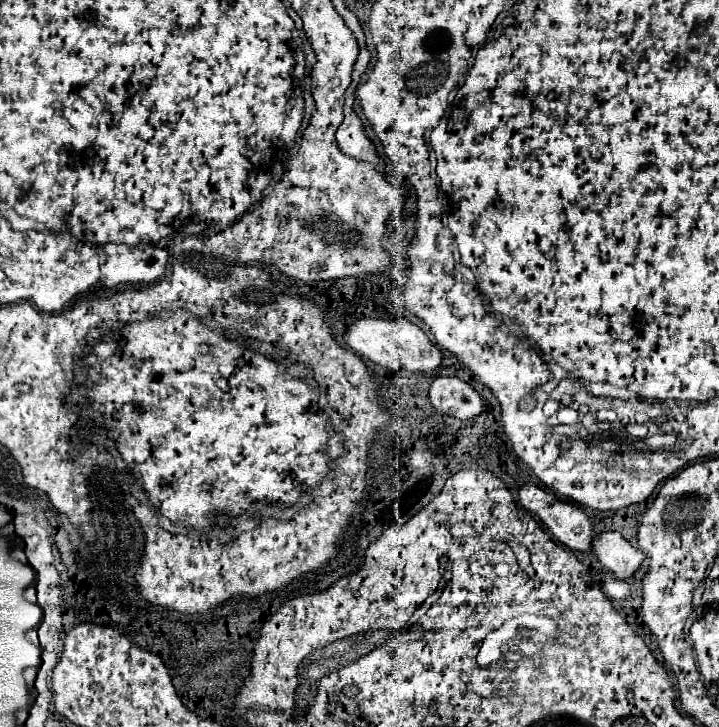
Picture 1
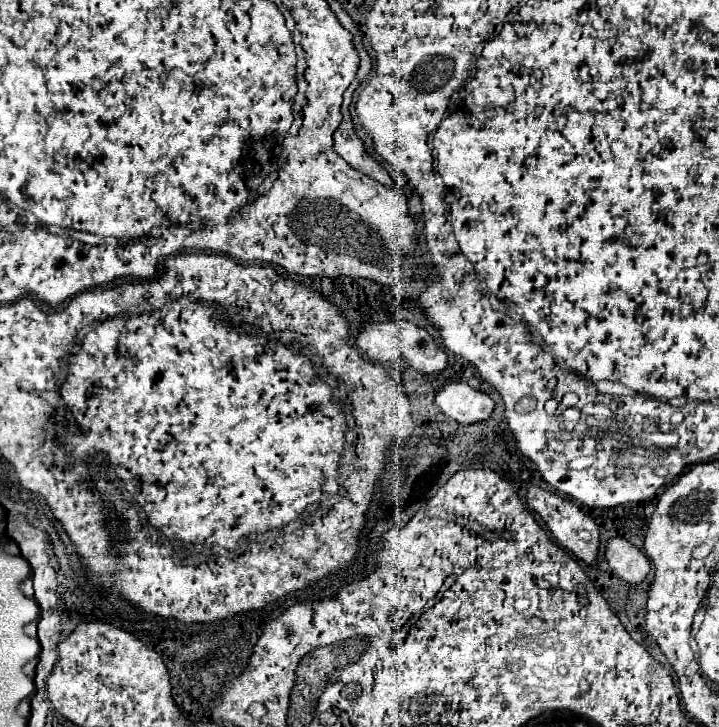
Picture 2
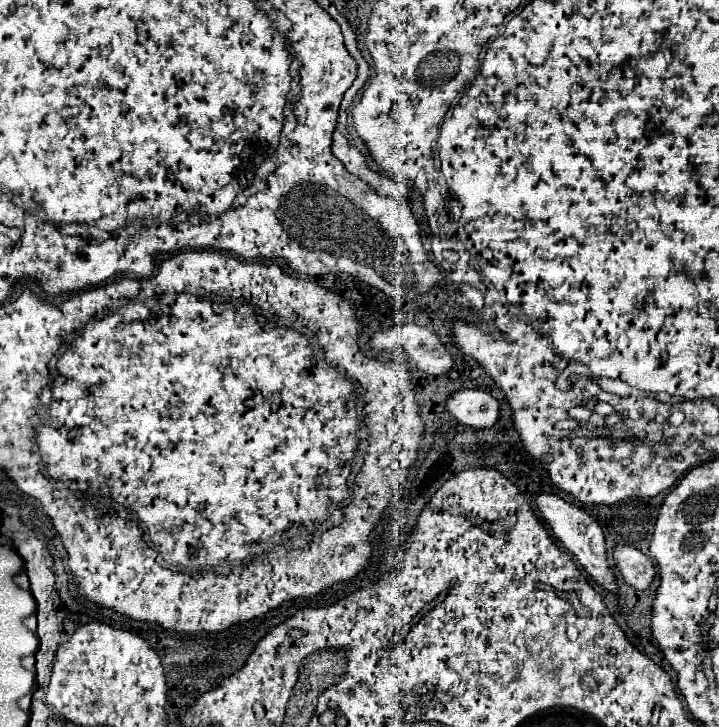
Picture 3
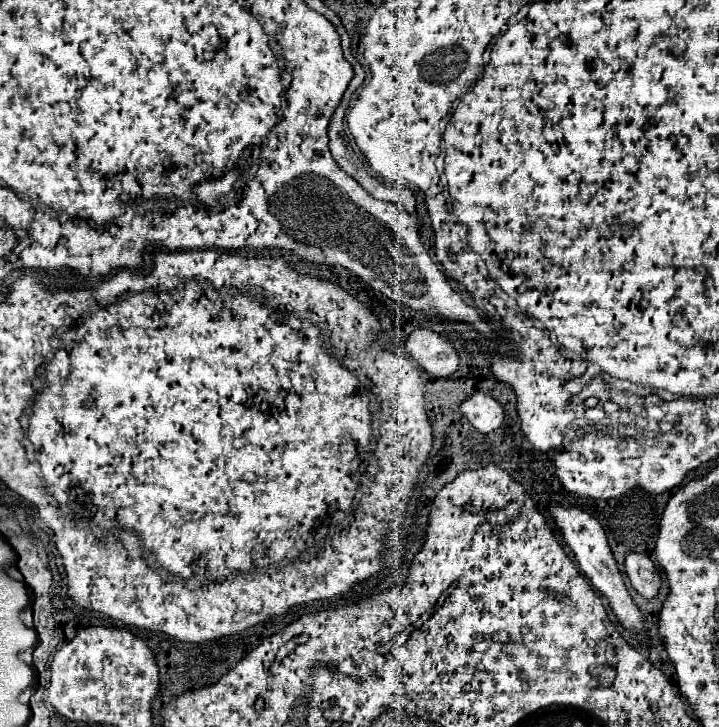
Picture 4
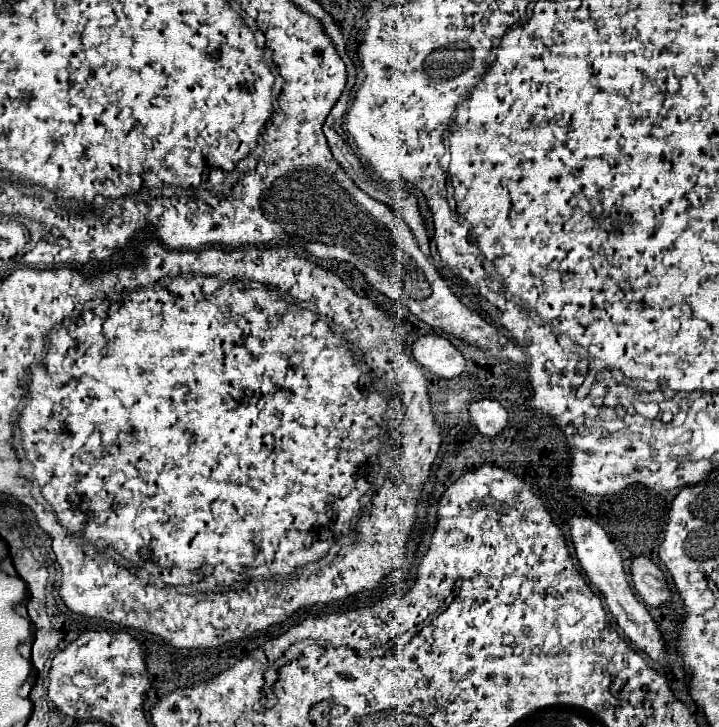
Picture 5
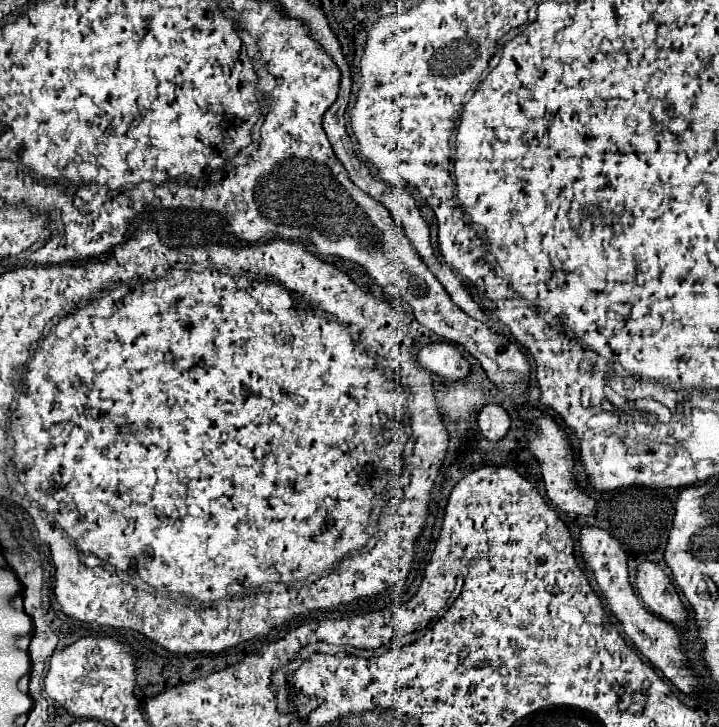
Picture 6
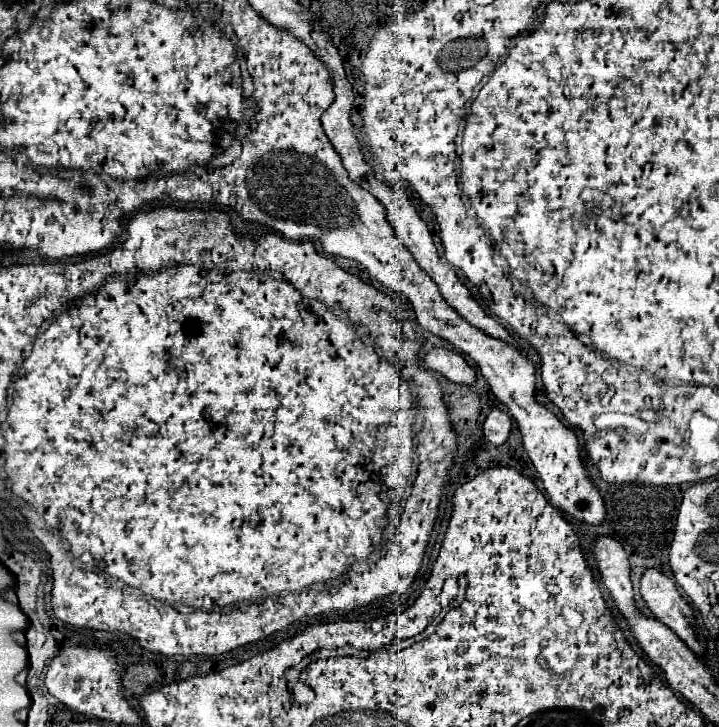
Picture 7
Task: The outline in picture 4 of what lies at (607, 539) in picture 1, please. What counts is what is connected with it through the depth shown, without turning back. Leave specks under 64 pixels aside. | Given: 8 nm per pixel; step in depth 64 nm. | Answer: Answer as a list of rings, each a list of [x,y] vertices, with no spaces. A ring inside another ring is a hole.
[[[636,552],[626,554],[624,572],[638,594],[642,594],[644,598],[656,596],[656,592],[660,588],[660,576],[656,572],[654,562],[648,556],[642,556]]]

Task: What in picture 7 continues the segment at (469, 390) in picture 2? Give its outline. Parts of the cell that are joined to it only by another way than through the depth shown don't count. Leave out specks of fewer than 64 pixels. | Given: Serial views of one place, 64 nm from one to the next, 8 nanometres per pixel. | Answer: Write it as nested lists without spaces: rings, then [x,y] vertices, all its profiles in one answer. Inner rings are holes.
[[[492,408],[490,414],[486,416],[482,428],[484,428],[484,436],[486,436],[488,442],[492,442],[494,446],[502,446],[506,442],[508,434],[510,434],[512,420],[500,408]]]

